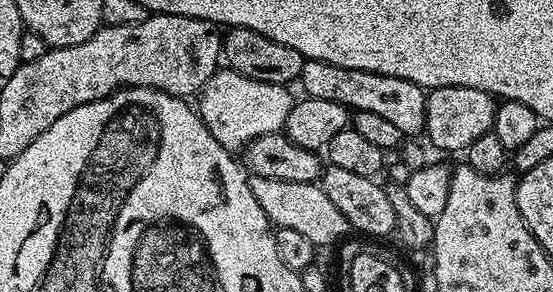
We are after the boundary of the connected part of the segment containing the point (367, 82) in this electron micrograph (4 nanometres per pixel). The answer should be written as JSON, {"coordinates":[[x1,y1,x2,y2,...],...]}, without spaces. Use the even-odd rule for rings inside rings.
{"coordinates":[[310,58,303,64,299,86,305,89,304,93,310,98,335,100,335,104,348,106,353,112,359,110,375,112,376,115,383,116,384,119,395,124,402,136,417,136,425,129,427,90,419,84,411,84,411,80,351,68,339,68,335,64,327,64,323,60]]}

